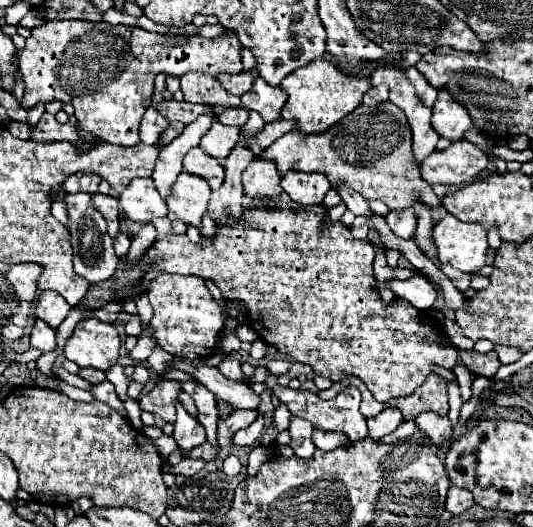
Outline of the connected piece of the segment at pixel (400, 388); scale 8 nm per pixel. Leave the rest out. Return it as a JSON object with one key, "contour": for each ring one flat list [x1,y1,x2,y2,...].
{"contour":[[254,205,250,209,244,211,244,219,240,219,240,223,236,223,236,227,218,227,216,231,216,239,214,241,202,241,202,245,194,245,186,235,184,237,158,237,156,243,146,251,146,255,140,259,140,263,132,269,124,269,122,263,120,263,120,269,116,271,114,279,108,279,108,283,98,283,98,285,90,285,90,291,88,291,88,297,84,297,80,301,82,307,88,307,88,311,92,309,98,309,102,305,106,305,108,301,124,301,124,299,132,299,144,291,148,291,148,283,156,277,156,275,162,275,162,273,182,273,182,275,196,275,196,277,206,277,206,279,212,279,216,283,216,287,222,291,222,297,224,299,242,299,248,307,248,323,250,327,270,345,274,345,278,351,294,357,296,361,302,361,302,363,308,363,312,365,314,373,318,375,324,375,324,377,330,377,332,381,338,381,342,375,356,375,360,377,366,387,370,389,370,393,374,395,376,401,390,401,394,397,406,397,406,395,412,395,426,379,426,375,430,373,430,369,434,365,442,365,446,369,452,369,456,365,456,359,460,357,464,361,464,365,468,365,468,351,458,351,454,345,446,345,442,347,442,341,444,341,444,331,440,327,440,323,436,323,436,319,432,319,428,315,428,311,418,311,414,309,412,305,404,303,404,299,394,299,390,305,382,307,380,303,380,295,374,291,374,283,376,279,368,279,368,267,372,267,372,261,374,261,374,249,372,249,372,243,370,241,360,241,360,239,354,239,350,229,344,227,340,221,332,223,328,229,320,229,320,223,322,219,326,217,326,209,324,207,300,207,300,209,292,209,292,207,280,207,280,205]]}

